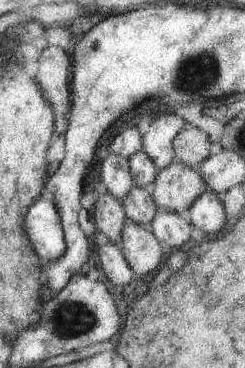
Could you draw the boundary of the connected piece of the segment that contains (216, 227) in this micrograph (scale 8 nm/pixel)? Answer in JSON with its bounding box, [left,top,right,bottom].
[188,188,226,236]

